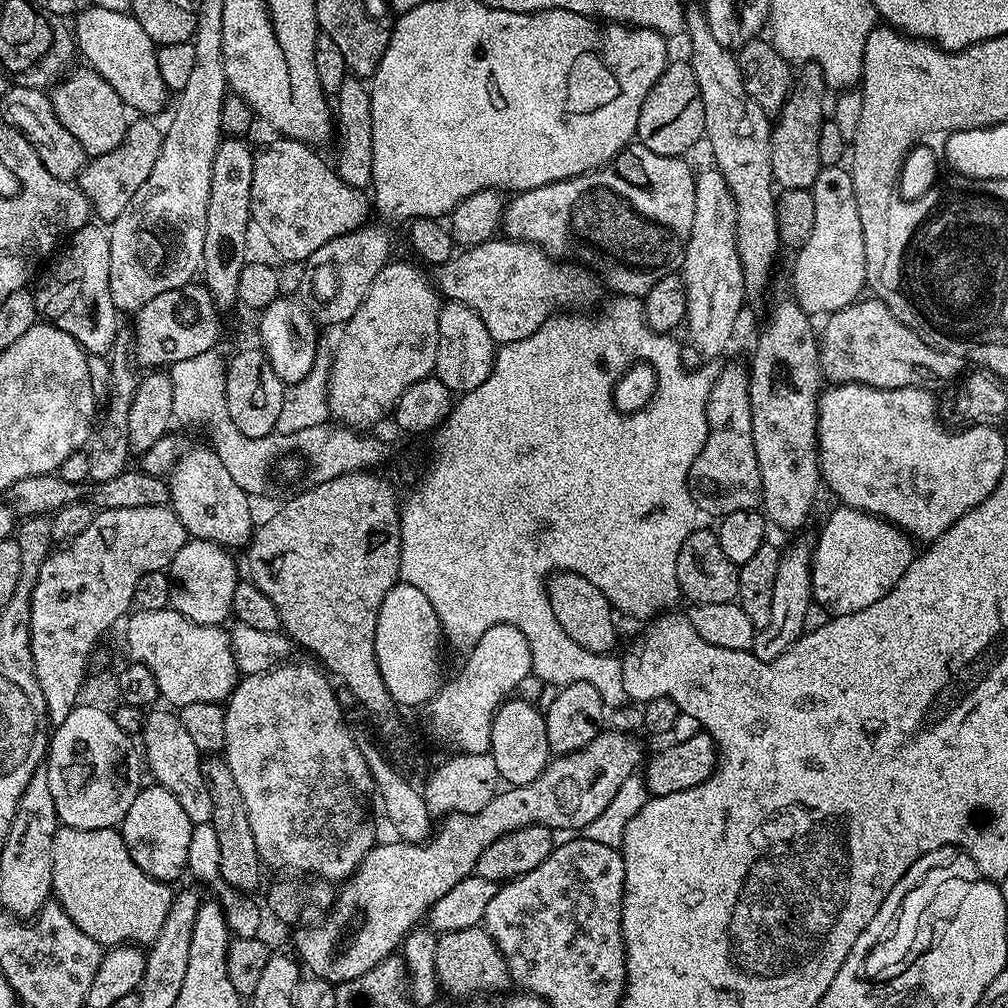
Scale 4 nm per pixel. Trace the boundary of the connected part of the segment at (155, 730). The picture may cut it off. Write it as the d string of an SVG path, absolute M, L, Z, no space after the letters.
M149 711L144 717L144 730L142 741L144 740L144 756L148 759L148 768L152 771L152 776L159 787L170 790L174 798L178 798L178 803L182 805L182 810L186 810L186 818L190 818L193 826L211 825L212 823L212 803L210 802L210 790L206 790L206 778L202 778L202 766L200 765L202 754L198 746L194 746L194 738L190 738L186 726L182 726L179 715L172 712L152 712Z

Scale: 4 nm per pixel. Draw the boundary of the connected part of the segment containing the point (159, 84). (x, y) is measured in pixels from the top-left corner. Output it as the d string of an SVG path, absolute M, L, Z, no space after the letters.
M91 6L85 8L84 13L81 11L75 17L74 44L79 55L81 52L88 59L85 60L87 67L93 68L103 80L110 82L118 98L122 98L124 105L133 113L152 114L148 112L158 111L163 106L164 99L170 96L170 89L159 73L158 48L152 43L150 34L146 34L135 16L128 12L102 10Z

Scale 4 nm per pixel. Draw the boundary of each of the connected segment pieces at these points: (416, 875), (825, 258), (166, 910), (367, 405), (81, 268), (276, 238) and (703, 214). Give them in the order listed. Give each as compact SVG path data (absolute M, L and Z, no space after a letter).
M601 730L591 742L582 746L582 750L565 752L549 759L544 772L538 774L534 782L508 786L498 791L477 813L449 812L443 817L444 825L441 826L440 833L438 828L427 842L377 843L375 848L366 853L364 861L357 866L356 871L343 881L341 888L344 889L337 894L328 917L317 928L312 928L297 938L295 955L299 963L305 969L308 967L308 972L313 977L327 980L333 986L345 984L374 970L374 966L378 966L403 945L408 933L427 917L428 911L432 909L434 902L438 902L438 898L442 898L442 894L454 890L454 886L458 886L462 878L475 873L478 858L482 858L484 851L494 842L498 842L498 838L520 828L529 828L531 824L543 824L544 827L553 830L582 830L590 822L594 822L594 818L598 818L598 814L602 814L602 810L610 806L614 794L618 794L619 788L622 787L622 782L626 782L626 778L634 775L645 759L644 748L635 738L635 735L627 731Z
M830 164L821 167L818 178L814 178L810 191L814 202L814 226L813 230L810 231L810 236L806 238L805 244L795 253L796 261L792 264L793 293L791 292L791 295L794 297L797 306L799 306L803 312L808 313L809 317L817 318L816 316L820 316L819 318L824 318L861 299L863 292L860 291L865 291L866 288L866 246L864 245L864 239L862 238L862 218L858 218L858 202L854 198L854 182L852 181L851 171L849 171L847 167L841 166L840 164Z
M57 827L54 834L54 874L52 875L52 891L55 903L66 910L66 914L90 938L94 938L102 946L118 944L151 945L166 916L170 914L173 889L165 881L147 876L145 872L130 858L126 850L123 835L116 828L99 828L98 830L82 830L81 828Z
M390 262L374 278L374 286L366 294L362 306L354 310L338 336L340 345L329 370L328 405L331 415L341 425L353 430L364 430L367 424L376 424L383 416L393 415L398 398L414 382L433 375L438 354L438 314L442 297L432 284L412 264Z
M89 222L80 227L63 245L64 250L55 255L49 263L49 270L44 276L42 285L35 289L34 300L37 313L47 320L47 323L58 329L65 330L79 342L81 348L89 355L109 355L117 345L119 309L114 306L113 295L110 294L110 244L108 232L95 223Z
M272 138L265 148L254 152L250 186L251 223L260 227L264 240L284 260L307 262L318 246L326 246L347 232L369 223L370 196L346 183L335 167L303 140Z
M715 170L700 172L694 186L694 230L684 251L682 275L686 286L686 329L704 358L716 358L732 340L740 307L746 301L742 262L736 249L736 207L726 178Z

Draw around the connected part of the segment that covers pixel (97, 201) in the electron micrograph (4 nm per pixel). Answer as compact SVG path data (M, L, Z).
M136 118L129 123L128 133L122 143L114 150L101 156L91 157L85 163L78 177L78 187L87 198L91 211L96 212L104 219L111 222L126 210L126 202L134 198L138 186L150 178L150 170L154 170L154 162L158 162L160 147L164 141L161 125L151 124L151 119Z

